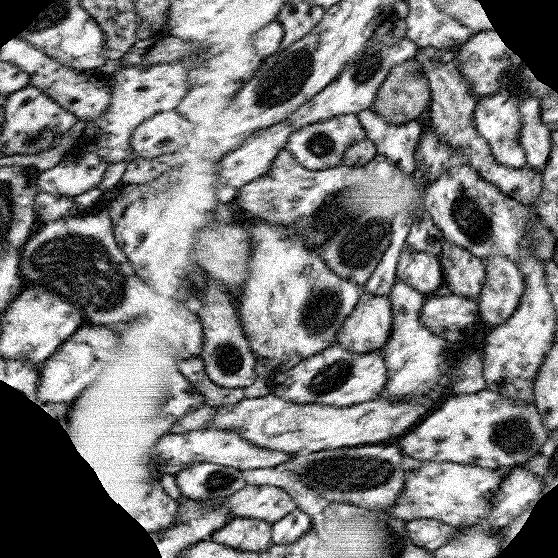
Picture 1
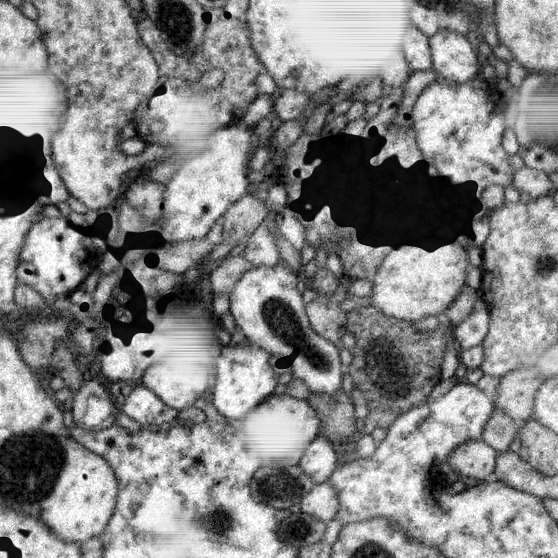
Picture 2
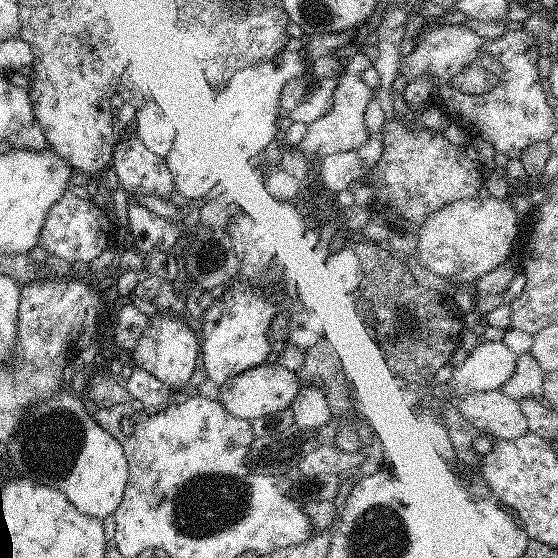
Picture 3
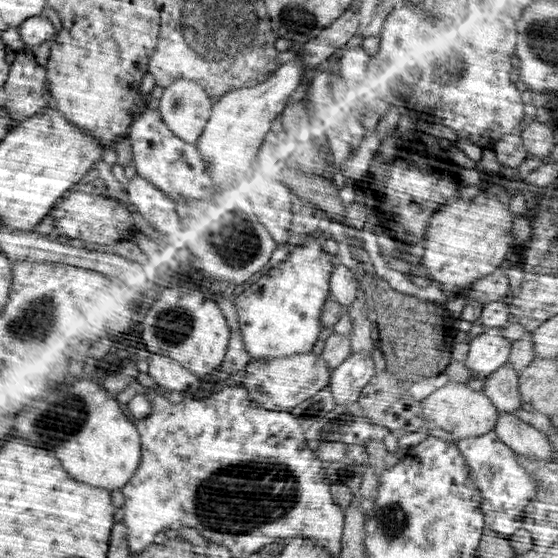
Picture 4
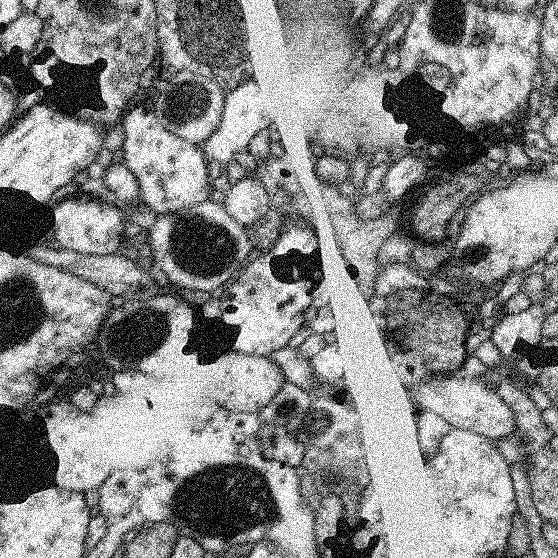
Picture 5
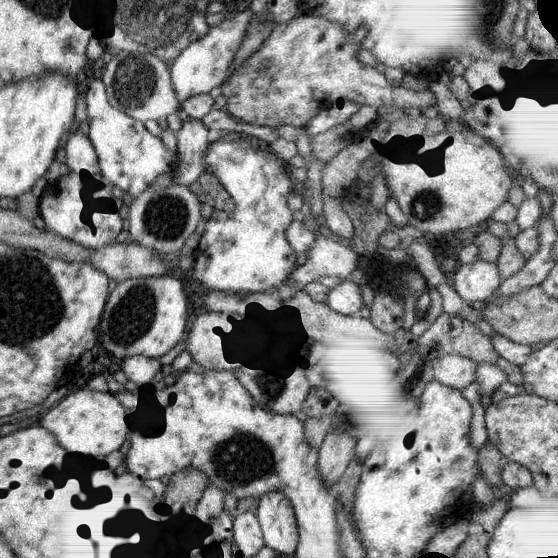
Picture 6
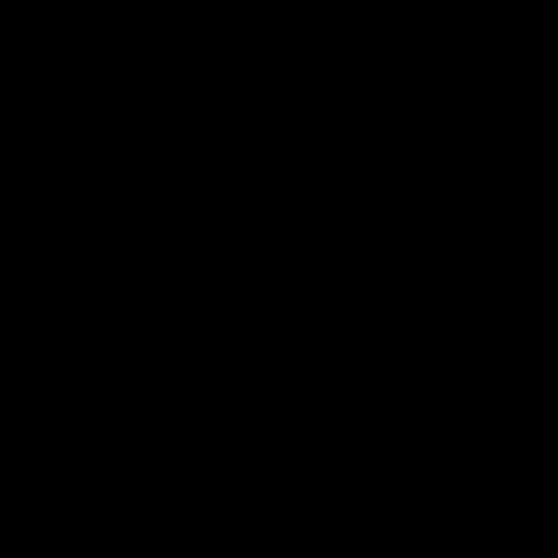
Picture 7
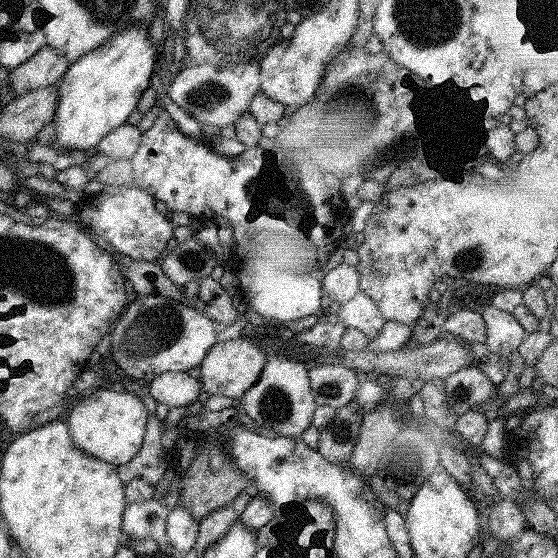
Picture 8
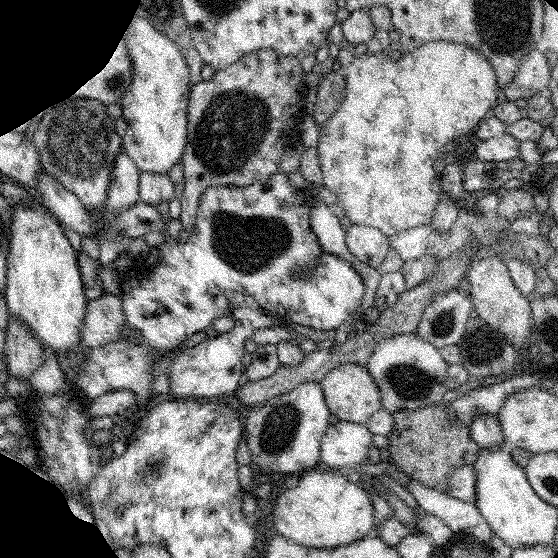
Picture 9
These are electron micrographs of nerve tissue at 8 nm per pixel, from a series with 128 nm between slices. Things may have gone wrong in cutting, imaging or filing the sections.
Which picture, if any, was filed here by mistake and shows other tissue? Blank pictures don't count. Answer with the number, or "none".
1

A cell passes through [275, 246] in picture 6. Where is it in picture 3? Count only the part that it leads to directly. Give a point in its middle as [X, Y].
[235, 327]

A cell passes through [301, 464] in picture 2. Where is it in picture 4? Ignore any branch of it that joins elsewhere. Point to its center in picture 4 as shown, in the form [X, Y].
[347, 381]

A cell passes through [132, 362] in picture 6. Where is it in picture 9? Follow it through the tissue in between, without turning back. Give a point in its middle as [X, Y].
[345, 444]

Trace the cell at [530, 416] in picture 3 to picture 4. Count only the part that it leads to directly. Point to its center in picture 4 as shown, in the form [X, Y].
[502, 387]

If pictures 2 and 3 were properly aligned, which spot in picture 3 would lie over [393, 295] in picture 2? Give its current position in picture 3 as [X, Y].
[416, 250]

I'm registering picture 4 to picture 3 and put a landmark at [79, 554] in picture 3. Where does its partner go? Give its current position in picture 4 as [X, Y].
[74, 529]

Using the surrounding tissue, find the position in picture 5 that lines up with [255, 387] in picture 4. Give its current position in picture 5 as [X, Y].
[225, 388]

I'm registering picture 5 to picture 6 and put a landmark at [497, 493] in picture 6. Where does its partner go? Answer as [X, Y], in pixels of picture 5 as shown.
[523, 547]

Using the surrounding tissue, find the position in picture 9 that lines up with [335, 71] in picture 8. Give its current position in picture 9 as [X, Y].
[192, 115]

